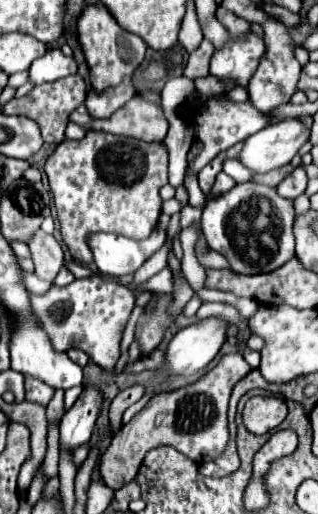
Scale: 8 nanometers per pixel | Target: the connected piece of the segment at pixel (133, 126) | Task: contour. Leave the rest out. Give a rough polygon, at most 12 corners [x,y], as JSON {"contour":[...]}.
{"contour":[[139,97],[111,119],[89,117],[85,105],[71,121],[145,141],[163,141],[169,129],[163,109]]}

